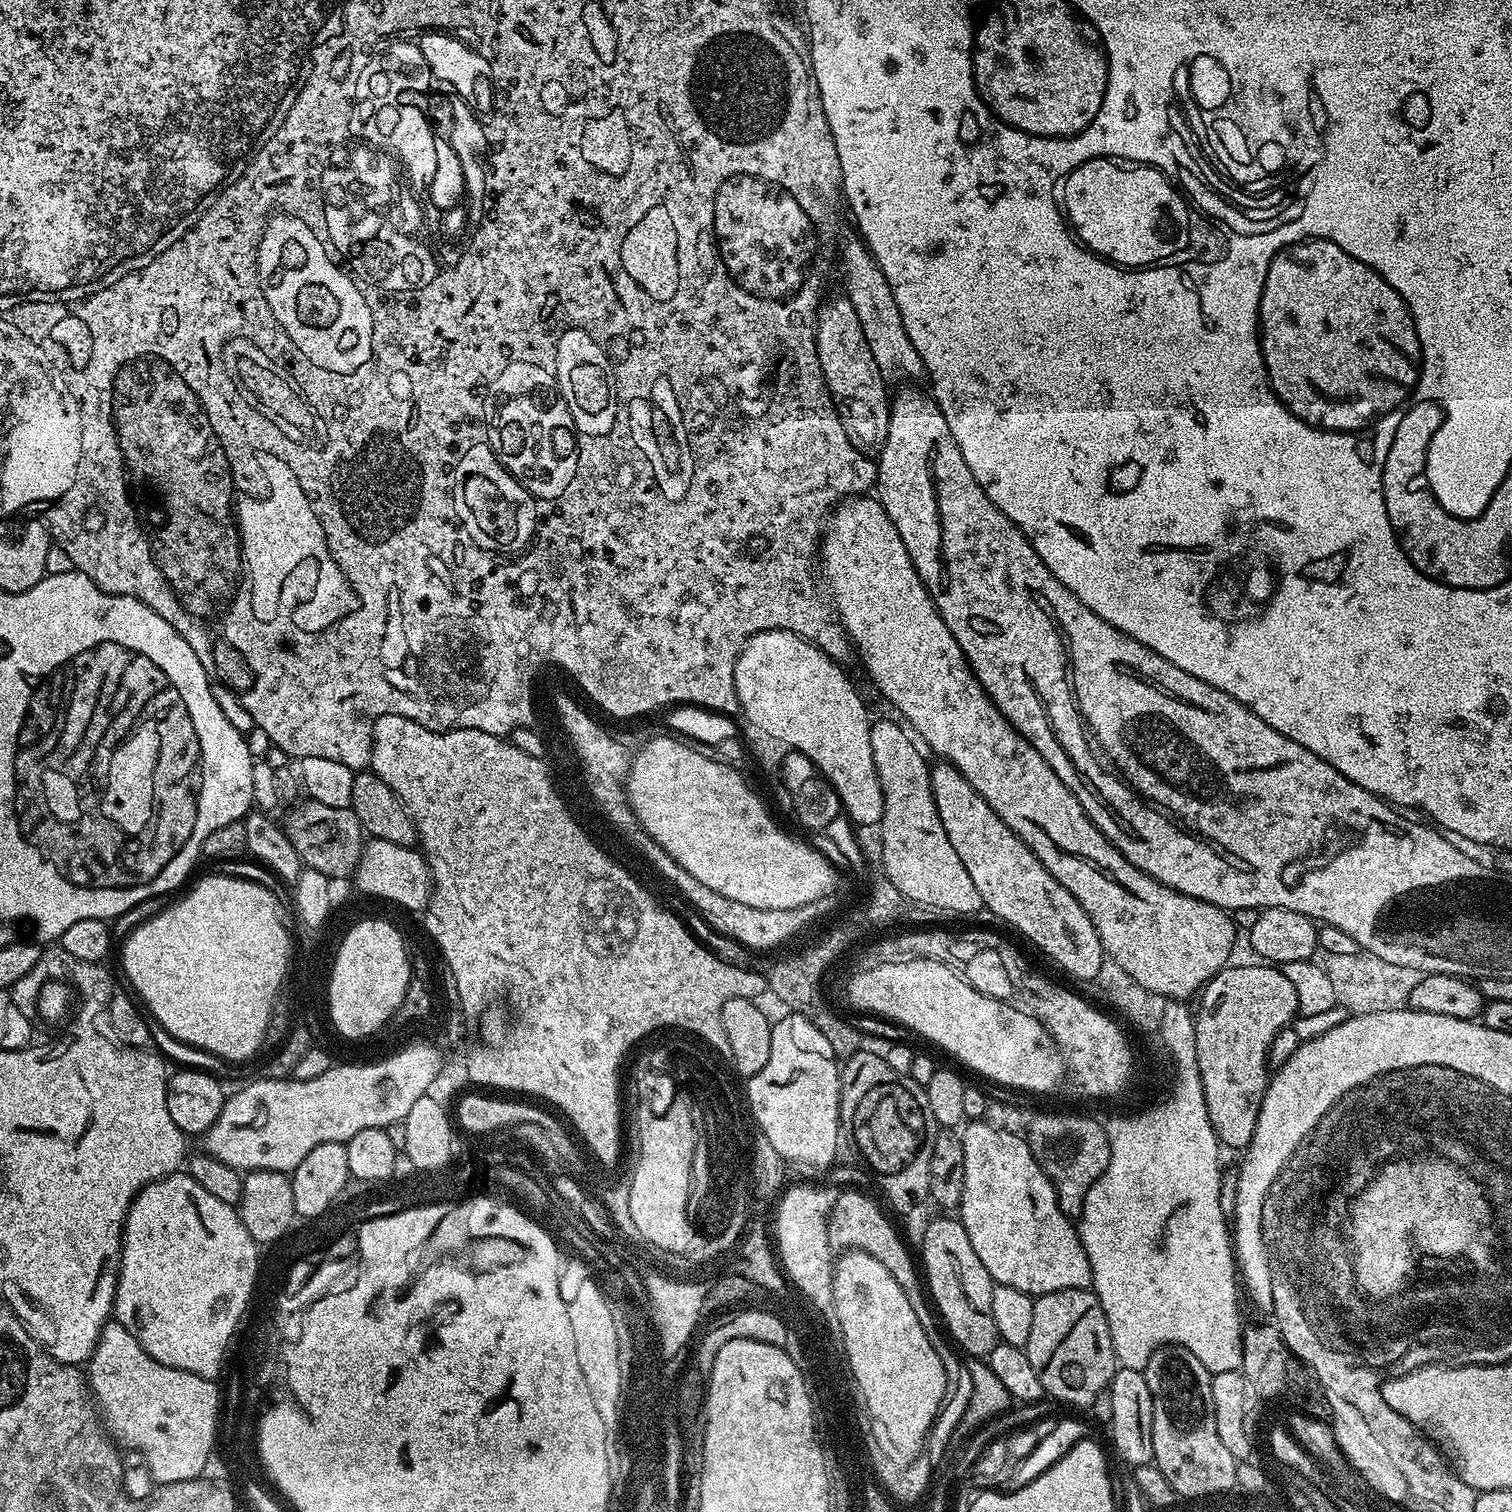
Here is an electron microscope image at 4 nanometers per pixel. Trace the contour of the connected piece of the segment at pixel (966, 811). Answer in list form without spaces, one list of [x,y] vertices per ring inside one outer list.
[[[947,762],[933,763],[930,771],[938,818],[942,818],[946,838],[950,838],[954,854],[966,866],[970,882],[982,894],[984,908],[1005,920],[1014,931],[1021,932],[1074,979],[1095,981],[1106,963],[1106,953],[1094,922],[1082,910],[1078,898],[1042,866],[1028,843],[1006,826],[996,809],[974,790],[962,772]]]

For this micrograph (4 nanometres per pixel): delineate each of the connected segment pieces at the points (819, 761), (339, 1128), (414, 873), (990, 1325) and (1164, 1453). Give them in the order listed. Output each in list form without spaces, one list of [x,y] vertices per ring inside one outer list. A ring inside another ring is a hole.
[[[766,630],[754,634],[749,640],[743,641],[740,653],[736,655],[736,665],[734,666],[734,690],[738,694],[738,702],[740,703],[740,712],[744,720],[740,722],[742,729],[742,736],[744,734],[746,742],[753,754],[753,756],[760,762],[764,768],[777,767],[778,756],[772,752],[768,752],[768,742],[772,742],[776,747],[791,750],[794,752],[801,752],[810,760],[819,775],[827,781],[830,786],[837,792],[842,805],[842,812],[853,825],[868,828],[879,825],[882,814],[884,813],[884,799],[882,798],[882,786],[878,782],[878,774],[874,770],[874,754],[870,754],[870,730],[872,725],[870,723],[870,715],[868,716],[868,708],[864,705],[864,700],[860,697],[858,689],[852,685],[852,680],[843,672],[841,665],[832,657],[827,656],[821,648],[817,648],[810,640],[805,640],[803,636],[794,634],[790,630]]]
[[[412,1044],[377,1064],[340,1064],[337,1063],[326,1074],[319,1078],[298,1080],[270,1080],[256,1078],[253,1084],[240,1088],[225,1099],[222,1110],[208,1131],[203,1133],[203,1151],[211,1159],[231,1168],[237,1168],[242,1174],[258,1170],[274,1170],[290,1174],[314,1150],[314,1146],[322,1146],[326,1142],[344,1144],[358,1130],[367,1128],[386,1128],[390,1122],[404,1120],[410,1114],[410,1106],[425,1095],[427,1086],[440,1073],[440,1052],[428,1044]]]
[[[369,839],[364,846],[364,853],[356,864],[354,881],[355,891],[365,897],[377,896],[380,900],[389,900],[392,904],[401,904],[410,911],[419,913],[427,909],[432,898],[432,874],[428,862],[419,851],[404,847],[394,842]]]
[[[940,1214],[937,1220],[929,1222],[928,1229],[924,1232],[924,1245],[920,1248],[921,1257],[919,1256],[922,1276],[931,1303],[951,1343],[965,1357],[986,1358],[990,1350],[1001,1343],[998,1326],[994,1326],[994,1310],[990,1310],[994,1281],[986,1266],[982,1266],[974,1246],[970,1246],[970,1238],[959,1219],[952,1217],[951,1220],[948,1216],[951,1215]]]
[[[1162,1344],[1154,1350],[1154,1354],[1150,1354],[1148,1364],[1144,1367],[1144,1377],[1146,1378],[1146,1386],[1150,1386],[1150,1394],[1154,1402],[1154,1426],[1152,1427],[1152,1437],[1154,1438],[1154,1454],[1152,1459],[1158,1470],[1162,1470],[1162,1474],[1166,1474],[1166,1482],[1170,1482],[1170,1486],[1174,1486],[1177,1497],[1184,1498],[1207,1498],[1212,1495],[1228,1492],[1235,1487],[1237,1482],[1237,1465],[1238,1462],[1230,1454],[1230,1450],[1226,1450],[1226,1445],[1222,1443],[1222,1438],[1218,1438],[1218,1422],[1216,1421],[1216,1411],[1214,1410],[1214,1390],[1212,1389],[1213,1373],[1206,1370],[1206,1366],[1202,1366],[1202,1362],[1198,1362],[1198,1358],[1194,1358],[1194,1354],[1190,1354],[1190,1350],[1186,1350],[1180,1344]]]

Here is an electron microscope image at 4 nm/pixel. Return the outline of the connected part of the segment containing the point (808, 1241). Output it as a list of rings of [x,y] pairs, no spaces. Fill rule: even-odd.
[[[796,1184],[781,1193],[774,1210],[774,1242],[779,1263],[789,1285],[799,1294],[799,1298],[808,1304],[818,1304],[818,1310],[828,1310],[835,1306],[834,1296],[826,1294],[828,1273],[834,1268],[828,1265],[826,1250],[824,1250],[824,1214],[826,1214],[826,1198],[820,1194],[820,1186],[816,1184]]]

